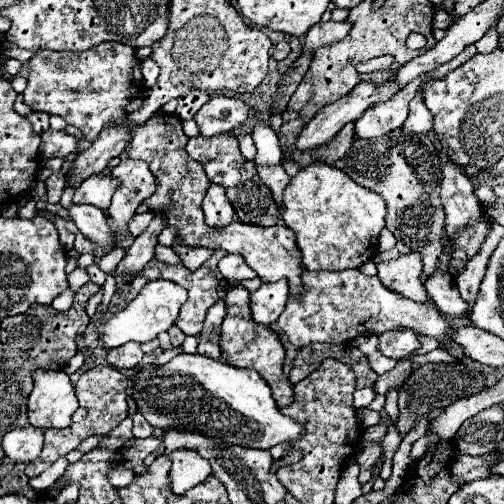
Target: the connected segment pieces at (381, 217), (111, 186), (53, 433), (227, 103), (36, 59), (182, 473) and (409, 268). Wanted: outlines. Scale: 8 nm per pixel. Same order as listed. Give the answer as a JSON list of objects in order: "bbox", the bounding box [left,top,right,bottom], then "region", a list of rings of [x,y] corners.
[{"bbox":[283,164,385,270],"region":[[[309,164],[291,178],[283,194],[283,220],[297,236],[297,246],[303,256],[303,264],[309,270],[343,270],[359,268],[371,260],[377,252],[377,236],[385,226],[385,202],[377,192],[359,186],[343,170],[327,164]]]},{"bbox":[75,176,119,210],"region":[[[91,176],[79,184],[79,188],[75,192],[75,202],[93,204],[93,206],[105,210],[105,208],[109,208],[117,186],[119,186],[119,182],[115,182],[111,176]]]},{"bbox":[25,366,127,478],"region":[[[95,366],[81,374],[81,378],[75,384],[75,394],[79,398],[79,408],[75,410],[71,424],[63,430],[47,428],[45,430],[45,446],[37,460],[27,464],[25,474],[29,478],[39,476],[45,472],[59,456],[65,456],[69,450],[75,450],[79,442],[93,434],[109,434],[123,418],[127,418],[127,378],[123,372],[111,368],[111,366]]]},{"bbox":[195,96,251,138],"region":[[[213,96],[201,110],[195,114],[195,122],[199,132],[207,138],[233,132],[245,124],[251,106],[241,98],[227,98],[227,96]]]},{"bbox":[23,42,143,140],"region":[[[103,42],[85,52],[37,52],[29,62],[23,100],[31,110],[57,114],[77,126],[87,140],[95,140],[103,128],[127,118],[125,106],[143,90],[141,60],[129,44]]]},{"bbox":[169,448,211,494],"region":[[[179,448],[169,454],[173,466],[171,466],[171,490],[175,494],[183,494],[189,488],[197,486],[211,474],[211,464],[197,452],[191,452],[187,448]]]},{"bbox":[377,252,429,302],"region":[[[409,252],[409,254],[401,254],[399,258],[393,258],[389,262],[381,262],[377,266],[377,270],[379,270],[377,276],[387,288],[391,288],[415,302],[427,302],[429,300],[427,290],[419,278],[421,268],[423,268],[423,262],[421,262],[419,252]]]}]

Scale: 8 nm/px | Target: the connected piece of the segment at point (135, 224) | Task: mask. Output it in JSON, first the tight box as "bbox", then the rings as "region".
{"bbox":[129,212,155,238],"region":[[[143,212],[143,214],[135,214],[131,218],[131,224],[129,224],[129,232],[133,238],[137,238],[143,230],[147,230],[147,226],[151,224],[151,220],[155,218],[153,212]]]}

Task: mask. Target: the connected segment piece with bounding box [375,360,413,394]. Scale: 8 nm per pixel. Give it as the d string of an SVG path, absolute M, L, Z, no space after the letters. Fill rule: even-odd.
M401 360L393 370L389 370L389 372L385 372L385 374L381 374L379 378L377 378L377 382L375 382L375 392L377 394L387 394L387 390L389 388L399 388L403 382L405 382L405 378L411 374L411 370L413 370L413 366L407 362L407 360Z

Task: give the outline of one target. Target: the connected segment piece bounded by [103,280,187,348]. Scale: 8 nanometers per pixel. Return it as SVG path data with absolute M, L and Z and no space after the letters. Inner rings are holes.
M151 280L147 282L137 298L133 298L123 312L117 312L103 328L103 346L105 348L117 348L129 340L135 342L149 342L159 332L165 332L177 318L181 306L187 300L187 290L171 280Z

